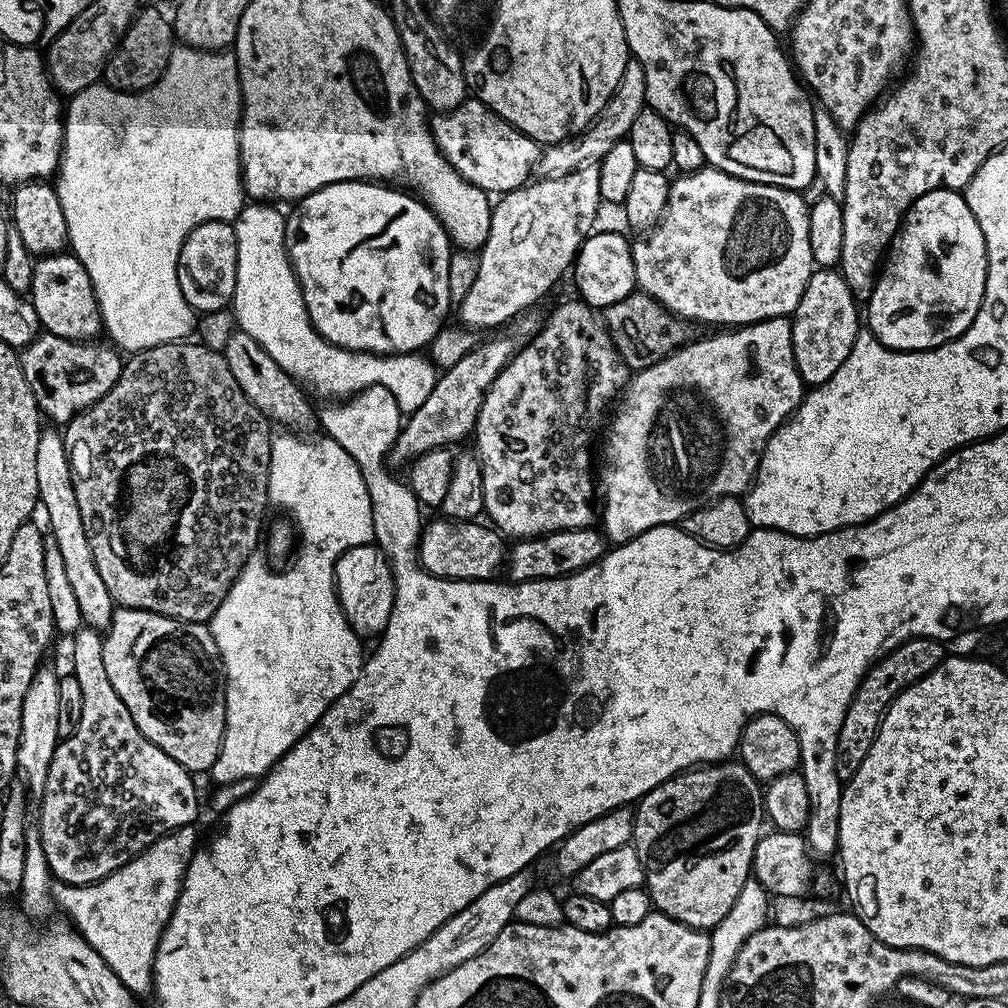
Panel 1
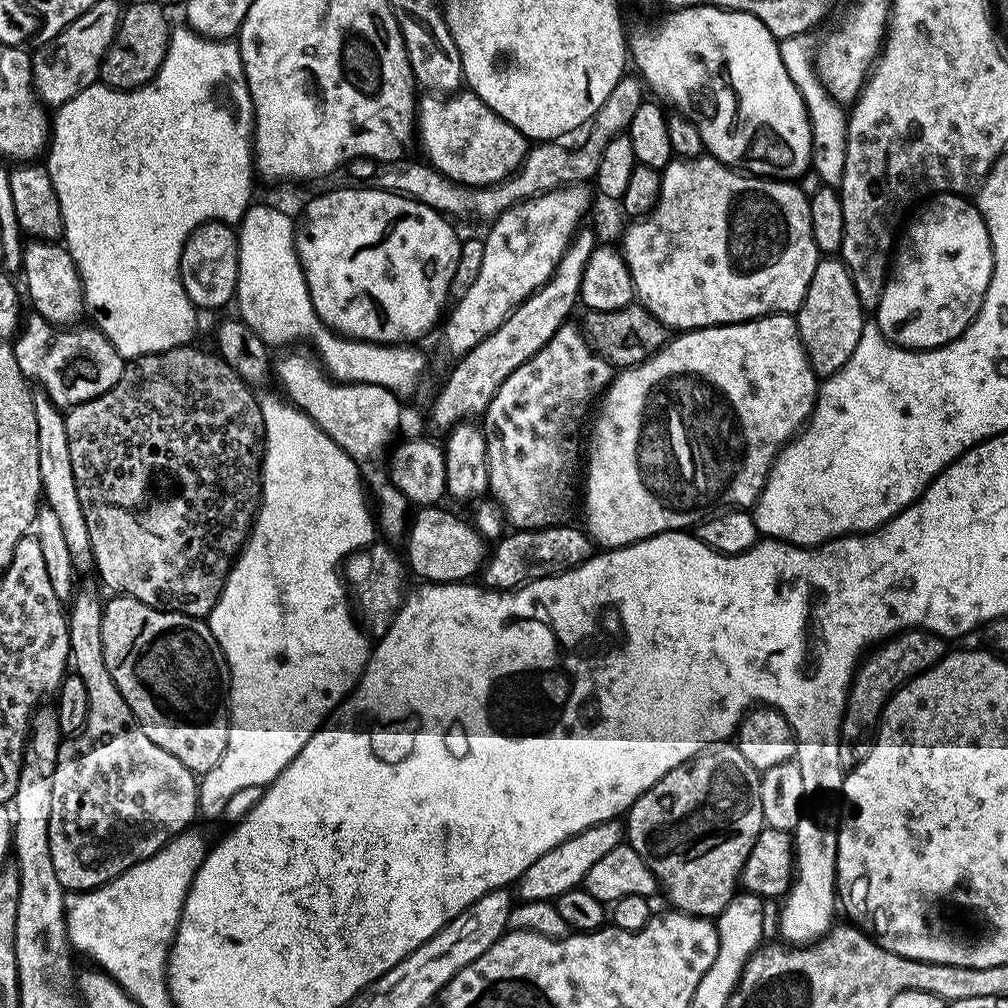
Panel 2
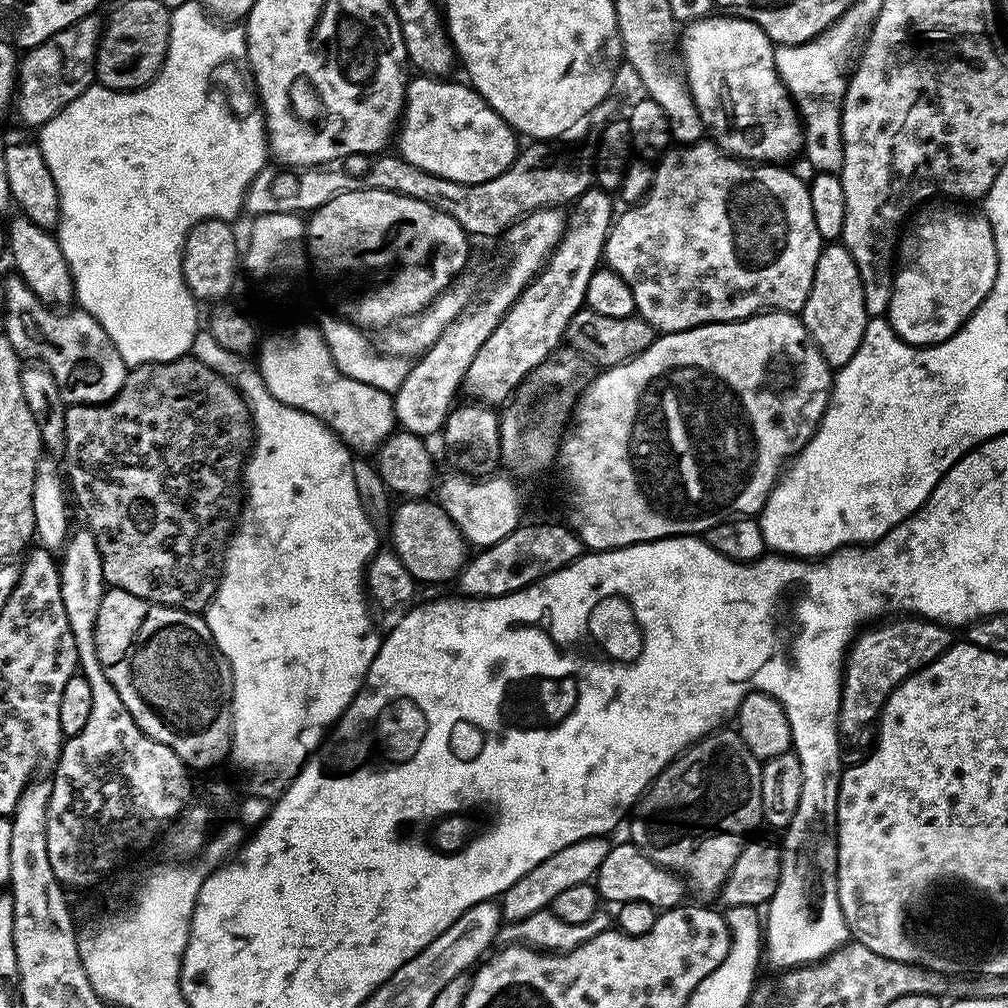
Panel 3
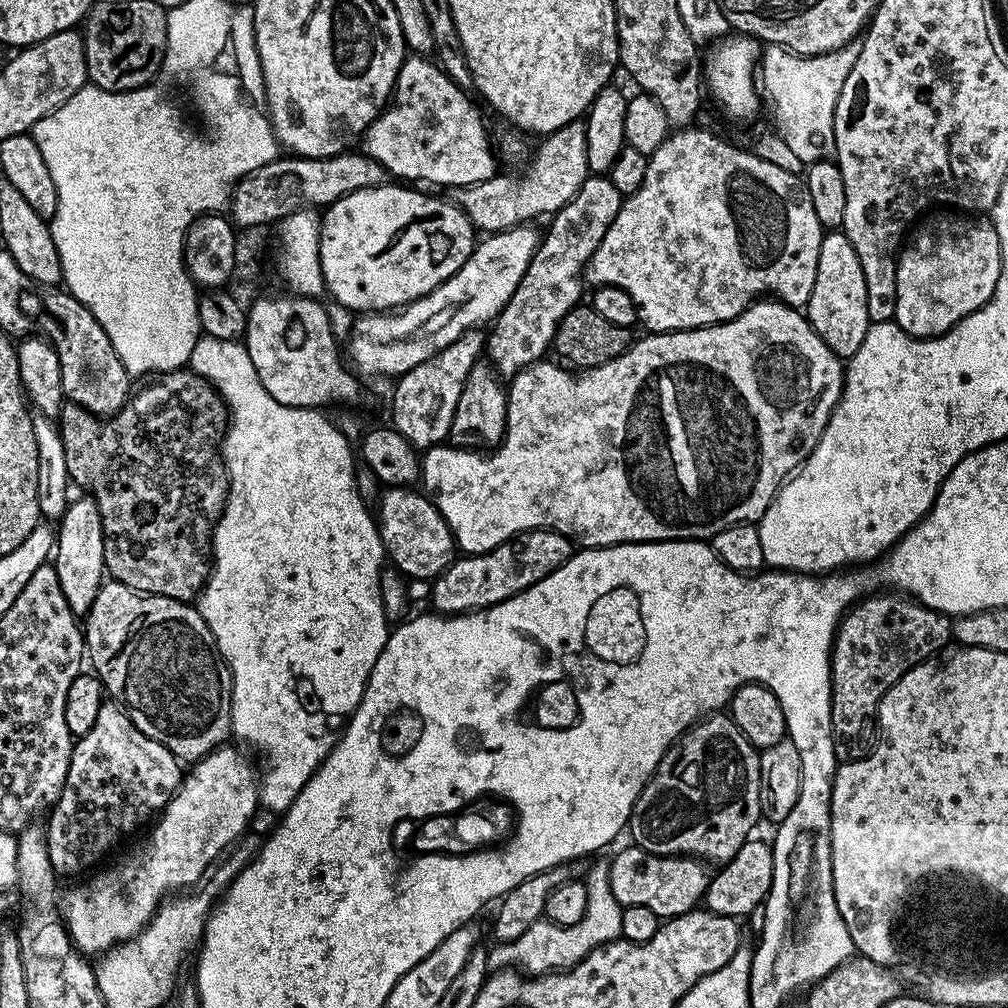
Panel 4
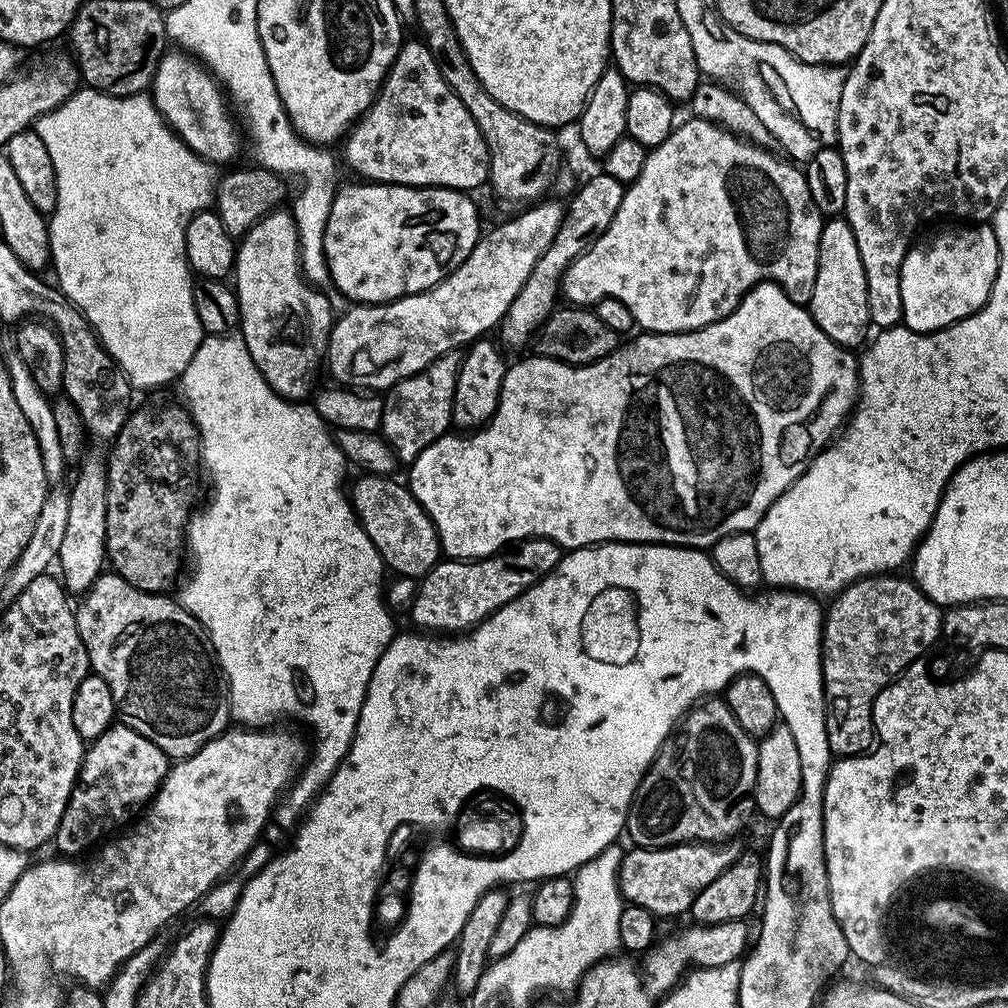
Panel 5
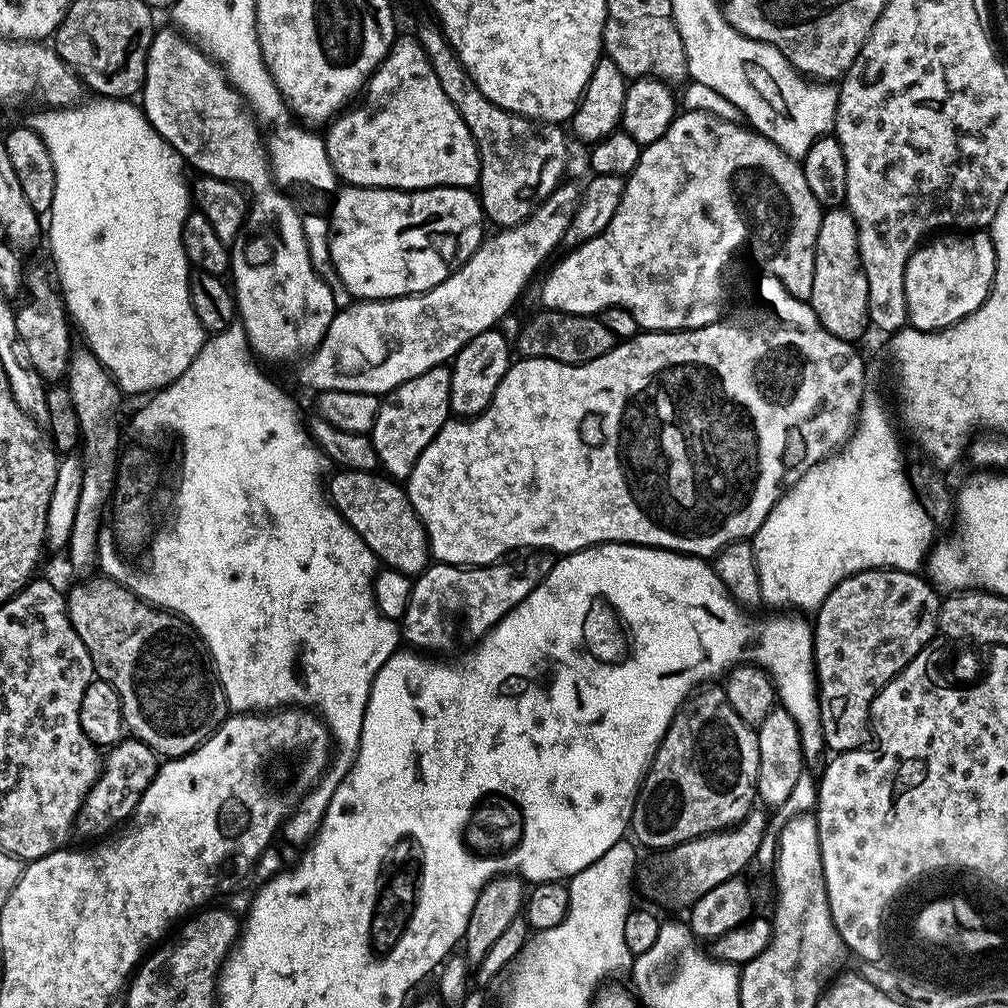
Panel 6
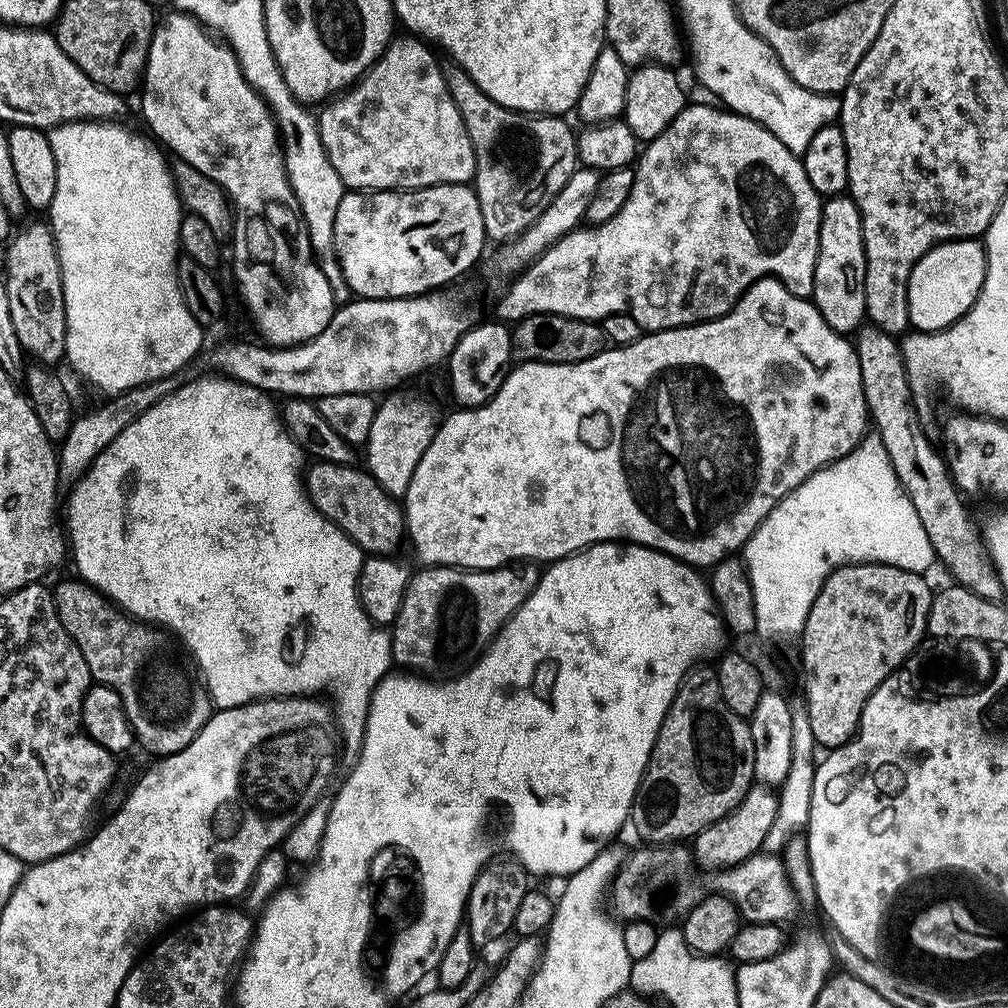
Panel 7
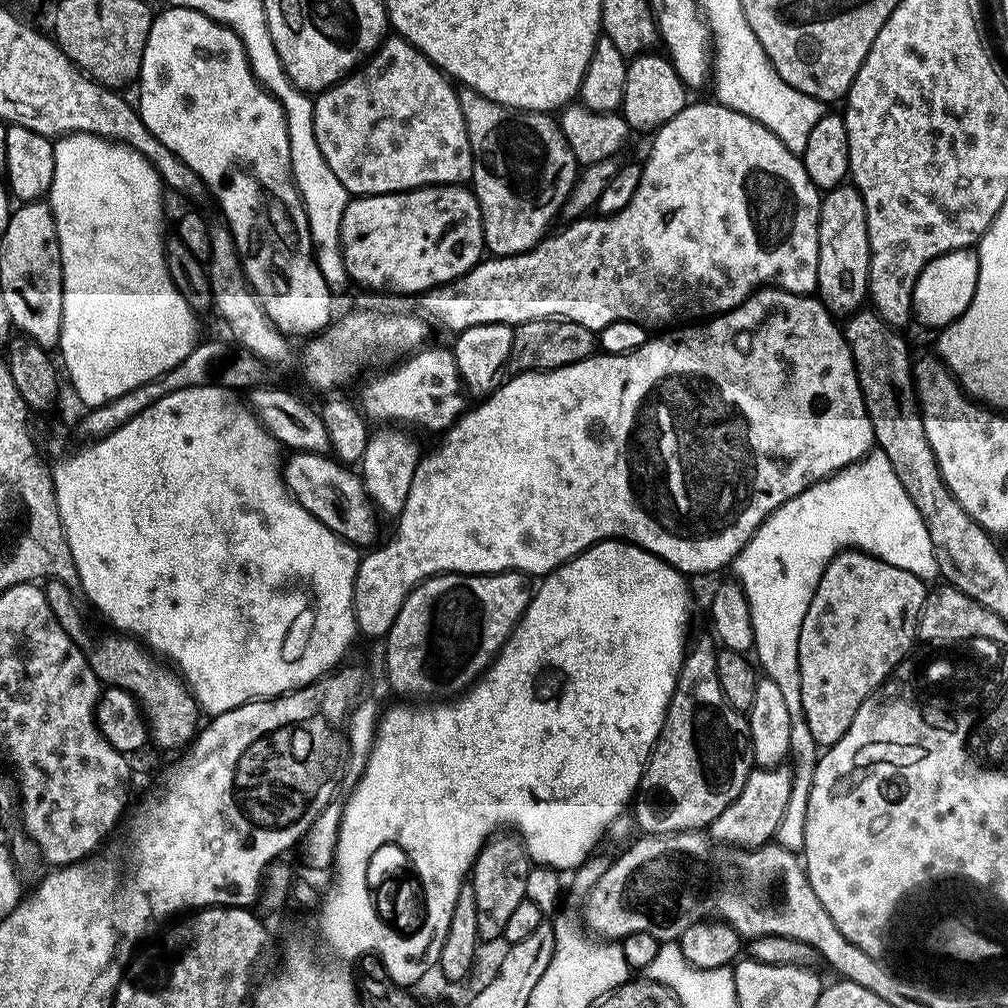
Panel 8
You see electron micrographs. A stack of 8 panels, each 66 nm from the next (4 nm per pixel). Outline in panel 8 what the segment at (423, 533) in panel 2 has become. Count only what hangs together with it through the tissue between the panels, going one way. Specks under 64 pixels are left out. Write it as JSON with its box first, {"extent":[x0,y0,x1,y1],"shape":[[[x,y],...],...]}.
{"extent":[283,452,377,546],"shape":[[[296,452],[289,455],[283,465],[284,482],[295,500],[318,522],[322,522],[334,534],[338,534],[349,544],[372,546],[376,540],[377,509],[364,491],[364,482],[348,468],[327,460],[327,455],[318,452]]]}

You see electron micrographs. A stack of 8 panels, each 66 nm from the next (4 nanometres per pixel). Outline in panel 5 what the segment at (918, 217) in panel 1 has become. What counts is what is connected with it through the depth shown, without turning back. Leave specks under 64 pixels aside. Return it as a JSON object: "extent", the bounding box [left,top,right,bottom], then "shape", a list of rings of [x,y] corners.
{"extent":[900,222,1000,332],"shape":[[[972,222],[968,228],[944,228],[929,240],[913,243],[900,263],[903,327],[915,332],[938,332],[973,316],[988,300],[998,274],[1000,247],[996,232],[988,222]]]}

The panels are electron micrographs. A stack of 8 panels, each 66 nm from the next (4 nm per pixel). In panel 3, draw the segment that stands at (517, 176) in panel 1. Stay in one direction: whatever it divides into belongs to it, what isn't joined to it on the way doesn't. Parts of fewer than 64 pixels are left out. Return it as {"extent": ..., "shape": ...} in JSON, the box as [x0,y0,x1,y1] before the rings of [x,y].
{"extent":[398,74,517,183],"shape":[[[416,74],[407,81],[404,90],[404,114],[398,125],[400,149],[398,155],[418,169],[438,178],[458,183],[482,183],[498,177],[516,160],[517,133],[493,108],[480,97],[475,88],[464,84],[451,84],[451,79]]]}

